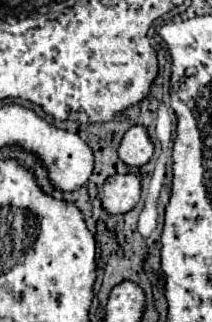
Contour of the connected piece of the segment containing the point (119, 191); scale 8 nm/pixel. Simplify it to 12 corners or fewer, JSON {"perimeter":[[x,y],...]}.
{"perimeter":[[113,175],[99,187],[109,215],[131,211],[141,197],[139,177]]}

